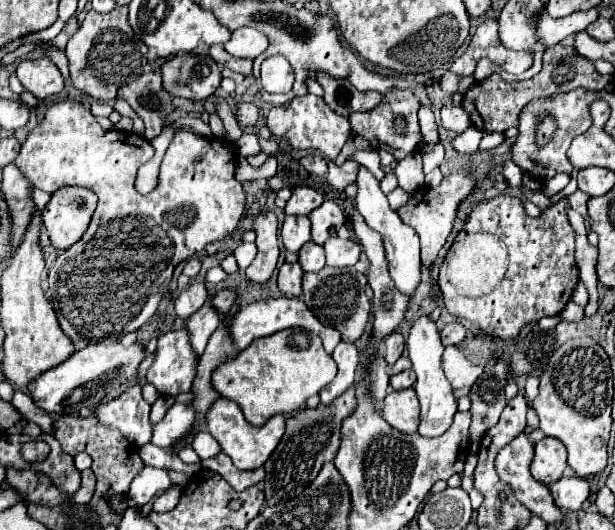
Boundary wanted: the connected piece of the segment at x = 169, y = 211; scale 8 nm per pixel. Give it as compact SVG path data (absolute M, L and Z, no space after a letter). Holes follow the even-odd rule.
M62 100L48 108L44 120L30 132L16 158L16 166L28 180L32 180L34 188L54 194L62 186L84 186L98 196L94 220L82 240L64 250L50 268L48 292L52 306L60 328L74 340L74 344L80 340L100 342L104 338L120 338L120 334L136 332L156 312L176 264L192 258L206 244L228 236L244 212L246 194L242 184L234 178L236 148L230 140L214 136L206 138L186 128L178 130L166 150L156 190L142 196L134 188L134 178L138 166L152 156L154 148L146 138L120 130L106 132L84 104ZM196 156L202 156L200 164L194 164Z

